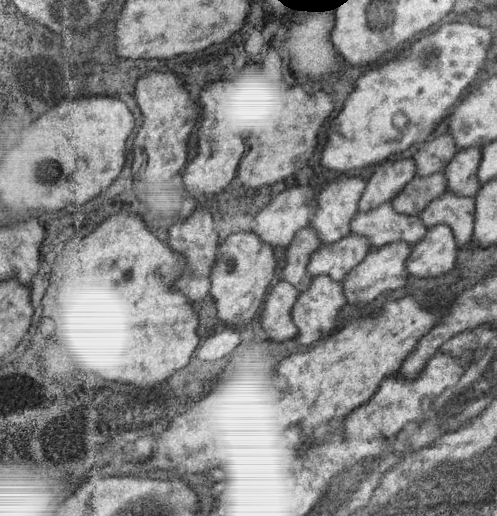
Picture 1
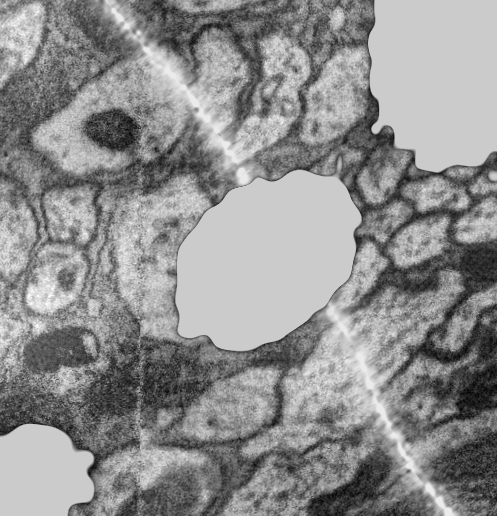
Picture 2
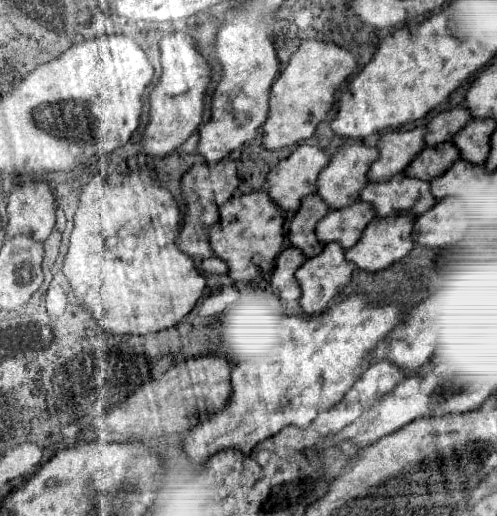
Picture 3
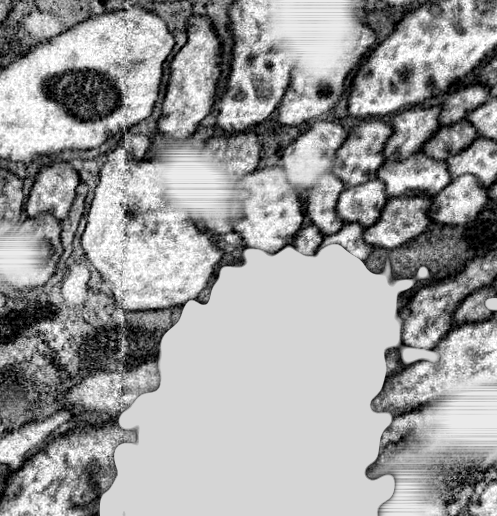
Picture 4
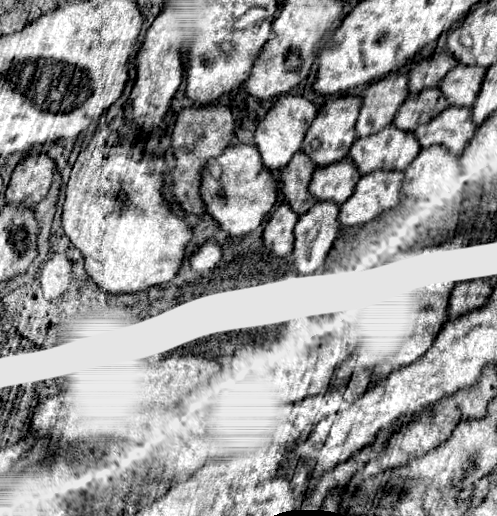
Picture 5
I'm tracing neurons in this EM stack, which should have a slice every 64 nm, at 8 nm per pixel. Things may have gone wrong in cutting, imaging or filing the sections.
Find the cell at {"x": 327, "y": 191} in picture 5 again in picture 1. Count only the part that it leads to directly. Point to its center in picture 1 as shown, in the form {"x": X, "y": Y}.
{"x": 335, "y": 260}

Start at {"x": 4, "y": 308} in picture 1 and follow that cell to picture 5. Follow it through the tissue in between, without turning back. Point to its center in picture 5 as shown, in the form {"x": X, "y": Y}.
{"x": 11, "y": 248}

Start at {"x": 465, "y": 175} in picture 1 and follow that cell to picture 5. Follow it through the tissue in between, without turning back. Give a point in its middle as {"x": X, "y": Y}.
{"x": 461, "y": 87}

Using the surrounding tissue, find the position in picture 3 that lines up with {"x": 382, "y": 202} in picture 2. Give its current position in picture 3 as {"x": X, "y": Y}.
{"x": 351, "y": 200}

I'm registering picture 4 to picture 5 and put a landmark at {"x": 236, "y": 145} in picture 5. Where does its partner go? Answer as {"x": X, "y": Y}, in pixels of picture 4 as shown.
{"x": 258, "y": 171}

